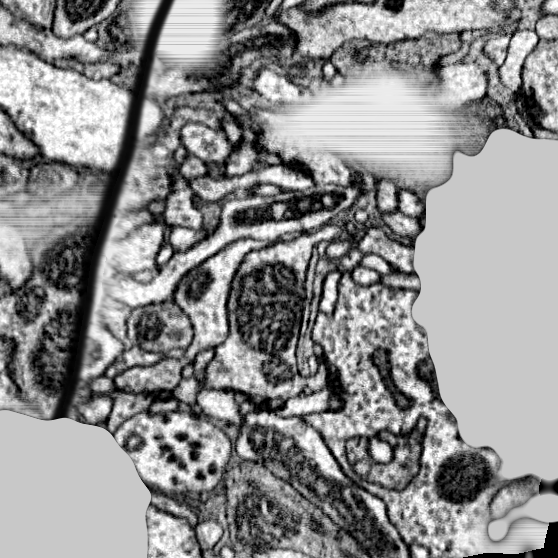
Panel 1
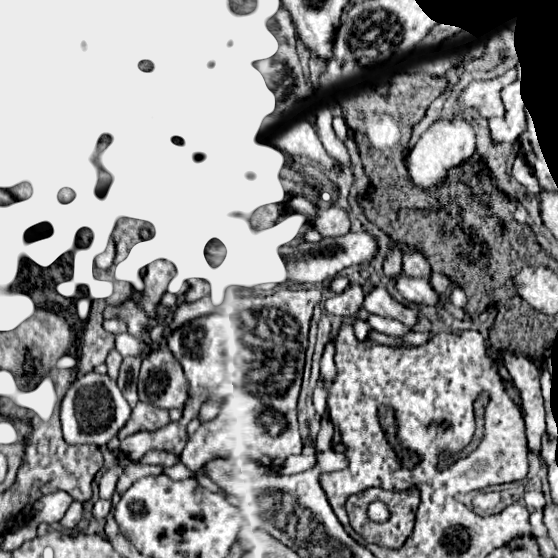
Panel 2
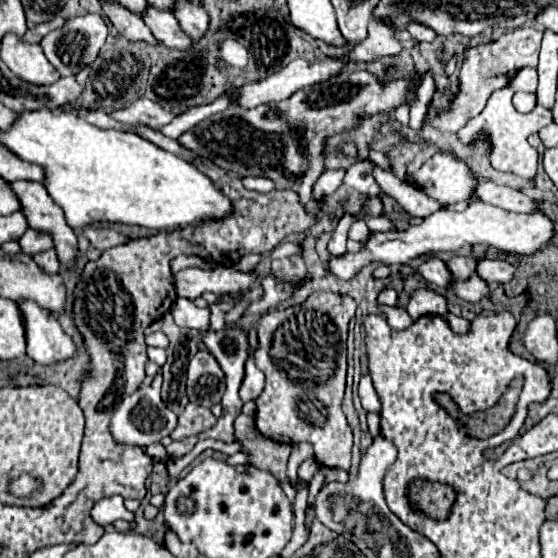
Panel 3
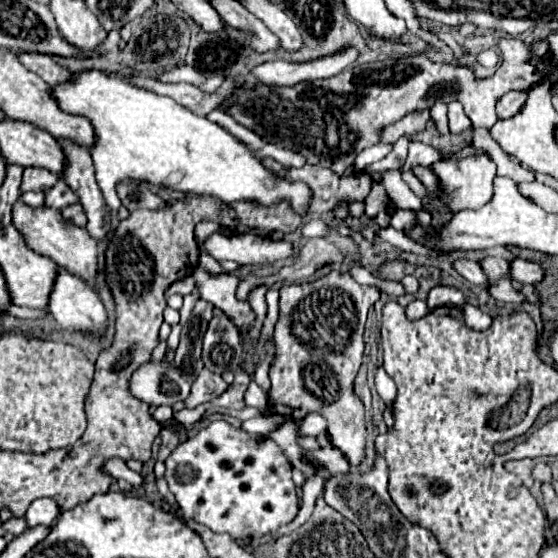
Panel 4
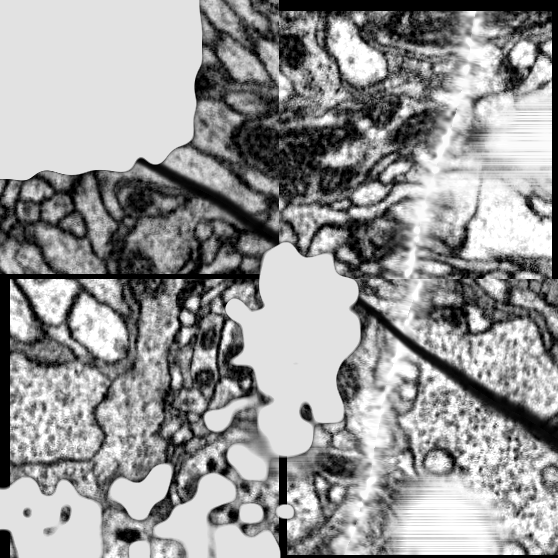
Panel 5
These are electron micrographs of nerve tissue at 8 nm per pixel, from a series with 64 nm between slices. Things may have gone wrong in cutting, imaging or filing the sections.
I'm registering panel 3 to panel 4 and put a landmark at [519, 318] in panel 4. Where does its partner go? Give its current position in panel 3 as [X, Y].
[499, 320]

